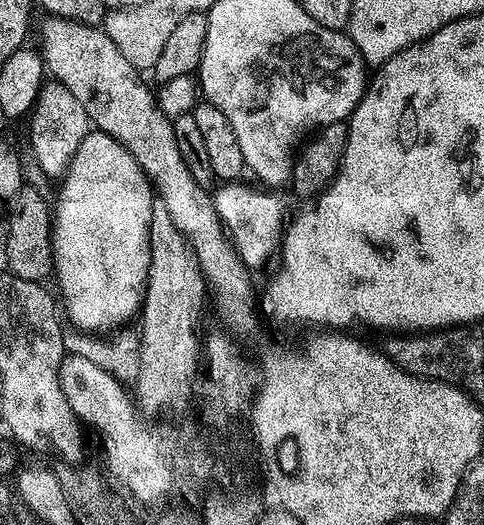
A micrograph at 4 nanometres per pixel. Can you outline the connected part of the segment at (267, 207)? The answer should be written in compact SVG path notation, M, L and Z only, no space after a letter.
M227 182L213 196L215 209L227 229L231 244L248 270L263 268L270 262L271 255L280 251L285 231L283 204L275 197L278 195L271 190L255 188L246 188L243 182Z

